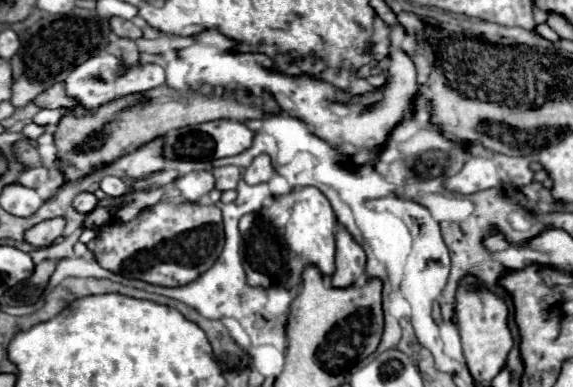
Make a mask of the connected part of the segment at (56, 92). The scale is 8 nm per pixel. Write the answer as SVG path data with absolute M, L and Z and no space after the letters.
M57 82L55 86L51 86L43 94L39 94L39 98L35 98L35 104L39 108L71 108L77 104L77 100L67 96L63 82Z

